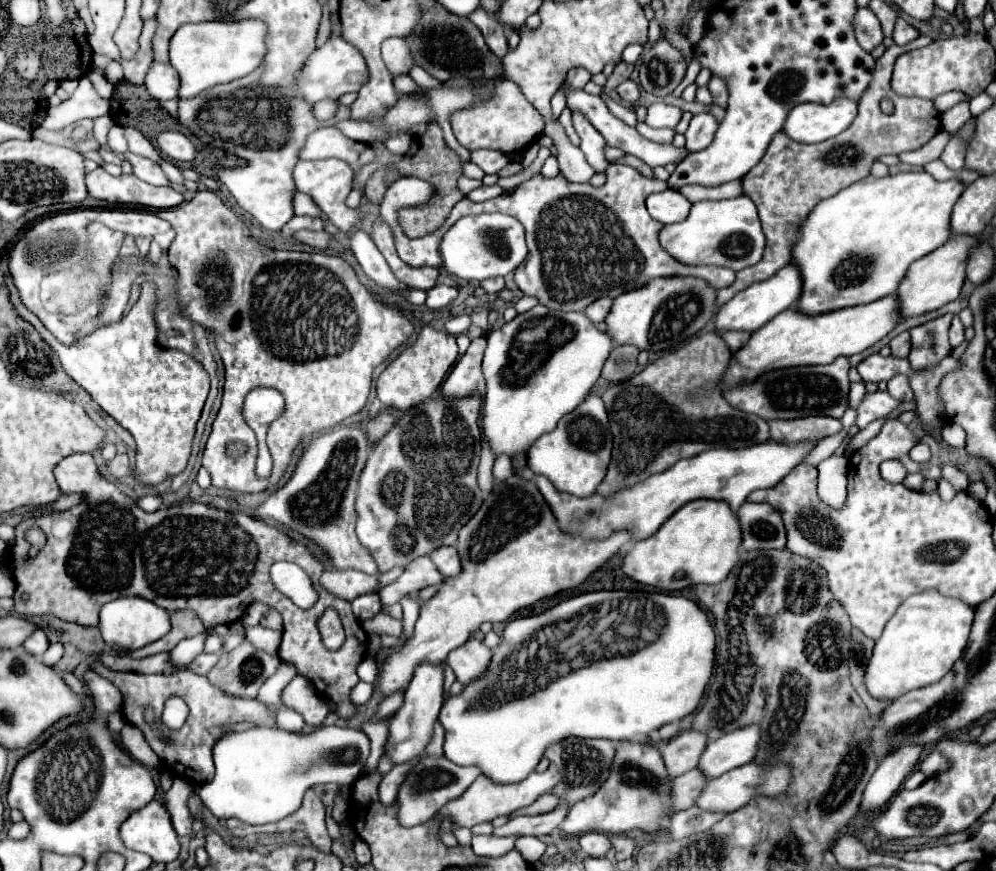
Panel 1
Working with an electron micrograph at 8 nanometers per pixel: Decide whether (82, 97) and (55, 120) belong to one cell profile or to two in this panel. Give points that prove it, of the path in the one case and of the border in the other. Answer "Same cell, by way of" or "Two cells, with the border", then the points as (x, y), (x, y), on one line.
Same cell, by way of (68, 111)

